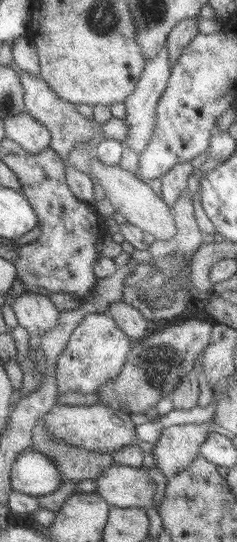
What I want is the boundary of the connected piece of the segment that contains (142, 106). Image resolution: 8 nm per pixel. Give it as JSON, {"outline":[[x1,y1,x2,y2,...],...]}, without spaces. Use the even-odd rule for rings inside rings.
{"outline":[[163,47,161,51,157,53,156,58,146,62,144,67,144,73,140,77,140,81,136,84,135,90,124,101,126,115,126,123,129,130,125,139,125,147,141,154,147,147,152,137,155,119,157,114,157,103,160,96,170,81,170,75,172,73,173,65,168,60,167,49]]}

